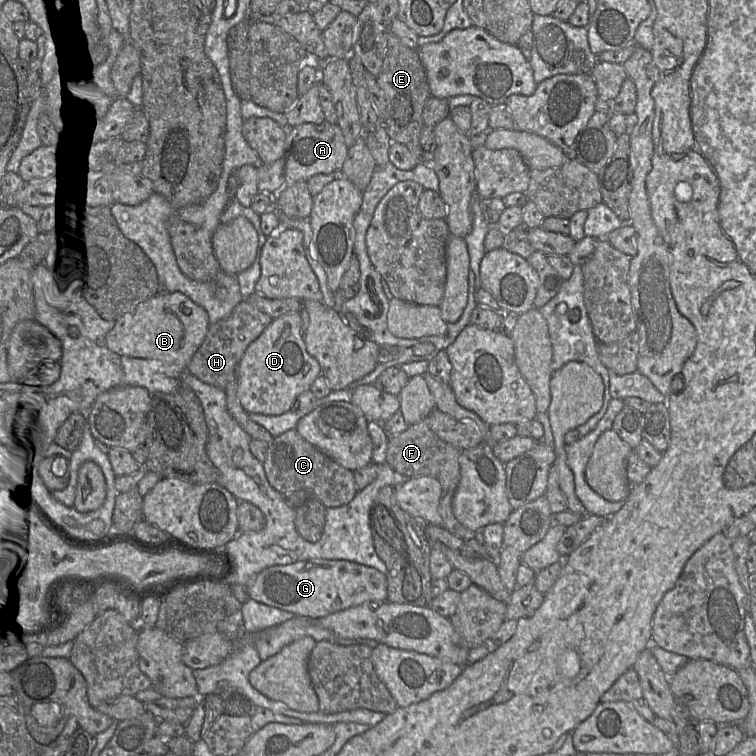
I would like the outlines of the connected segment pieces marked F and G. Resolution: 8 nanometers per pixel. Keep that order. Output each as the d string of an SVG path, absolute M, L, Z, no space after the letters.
M427 417L417 424L408 426L405 431L389 437L386 463L407 479L419 476L429 476L437 479L442 488L438 506L442 518L442 527L458 538L469 540L475 538L475 532L460 524L452 511L452 499L460 480L460 453L461 450L437 437L430 429Z
M310 559L274 565L259 572L246 587L249 598L289 611L296 617L322 618L363 603L387 601L386 575L348 560Z

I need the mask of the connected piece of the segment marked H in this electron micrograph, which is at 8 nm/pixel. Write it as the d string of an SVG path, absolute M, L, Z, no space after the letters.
M243 299L228 317L209 324L206 336L190 360L187 371L202 382L225 390L227 384L237 378L238 364L249 344L260 336L272 320Z

